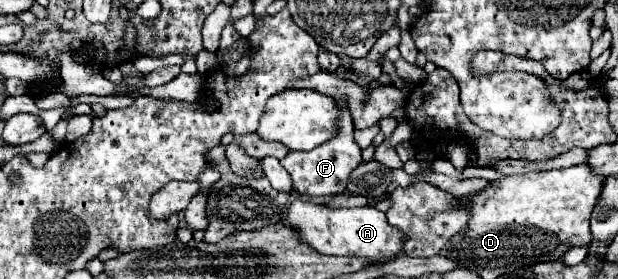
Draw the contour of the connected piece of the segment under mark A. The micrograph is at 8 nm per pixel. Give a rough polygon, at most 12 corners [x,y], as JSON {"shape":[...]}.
{"shape":[[294,200],[288,222],[322,254],[394,260],[386,214]]}

